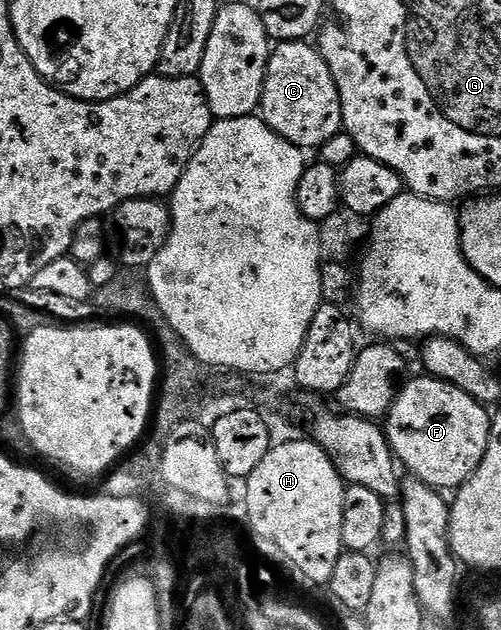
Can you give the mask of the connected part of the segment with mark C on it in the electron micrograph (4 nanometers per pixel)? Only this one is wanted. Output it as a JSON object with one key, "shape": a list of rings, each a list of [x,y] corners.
{"shape":[[[308,40],[281,42],[273,49],[266,68],[266,80],[259,108],[264,123],[271,130],[278,132],[278,136],[282,136],[290,144],[300,147],[305,152],[315,151],[322,144],[326,144],[330,136],[341,133],[344,124],[342,100],[338,96],[334,76],[319,49],[313,43],[311,46],[310,43],[311,41]]]}

